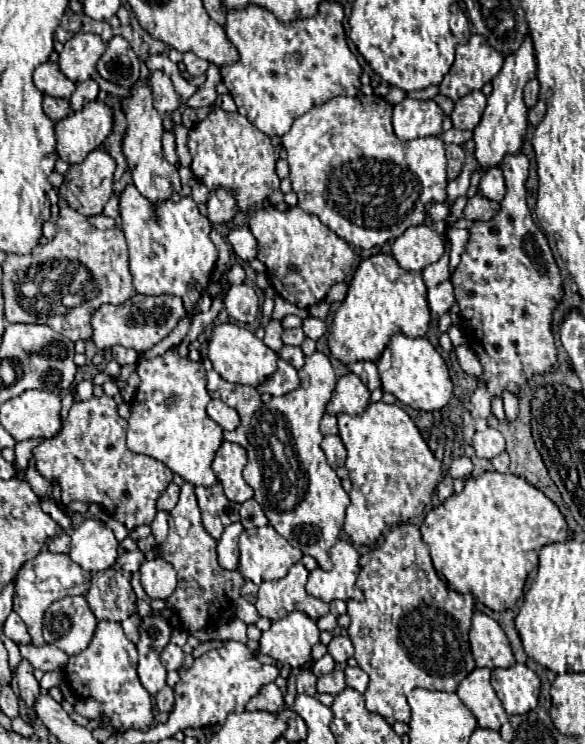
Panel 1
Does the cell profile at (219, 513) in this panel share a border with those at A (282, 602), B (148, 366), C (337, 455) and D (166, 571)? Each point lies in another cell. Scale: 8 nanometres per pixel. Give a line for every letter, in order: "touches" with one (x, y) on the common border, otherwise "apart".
A: apart
B: touches (206, 486)
C: apart
D: apart

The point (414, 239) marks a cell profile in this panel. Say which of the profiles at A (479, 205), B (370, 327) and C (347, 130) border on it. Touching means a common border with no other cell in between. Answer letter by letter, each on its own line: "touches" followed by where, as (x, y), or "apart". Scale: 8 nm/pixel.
A: apart
B: touches (401, 266)
C: touches (407, 229)

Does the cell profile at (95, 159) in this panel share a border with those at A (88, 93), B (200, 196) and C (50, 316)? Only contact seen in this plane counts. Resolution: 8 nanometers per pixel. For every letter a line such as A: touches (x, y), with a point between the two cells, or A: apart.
A: apart
B: apart
C: touches (73, 207)

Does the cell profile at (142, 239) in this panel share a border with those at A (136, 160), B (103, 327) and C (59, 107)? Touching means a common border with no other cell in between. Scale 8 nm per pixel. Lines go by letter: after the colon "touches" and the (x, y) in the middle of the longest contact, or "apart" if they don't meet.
A: touches (147, 199)
B: touches (166, 293)
C: apart

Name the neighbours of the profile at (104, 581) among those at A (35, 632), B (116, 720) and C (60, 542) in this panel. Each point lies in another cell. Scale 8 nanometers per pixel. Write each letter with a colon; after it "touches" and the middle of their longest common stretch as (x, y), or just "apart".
A: touches (89, 584)
B: touches (109, 620)
C: apart

